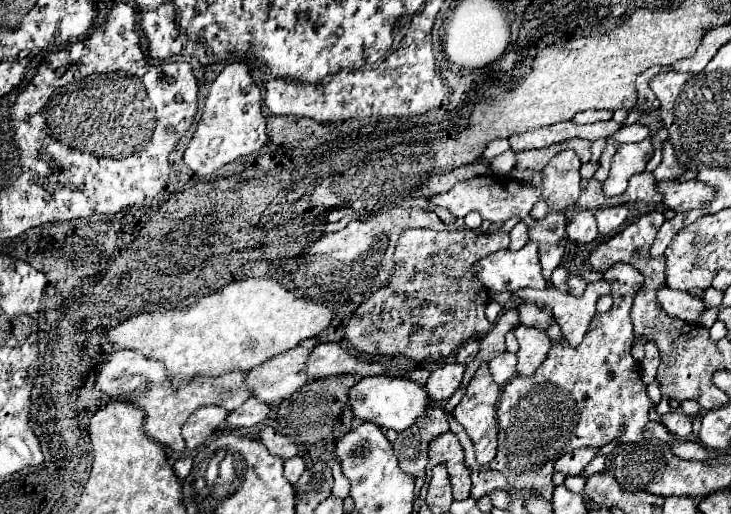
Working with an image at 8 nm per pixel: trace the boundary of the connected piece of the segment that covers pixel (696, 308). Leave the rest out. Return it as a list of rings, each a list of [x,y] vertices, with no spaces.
[[[660,288],[658,290],[660,306],[670,314],[684,322],[696,322],[702,312],[706,310],[704,302],[698,296],[692,296],[690,292],[672,290],[672,288]]]

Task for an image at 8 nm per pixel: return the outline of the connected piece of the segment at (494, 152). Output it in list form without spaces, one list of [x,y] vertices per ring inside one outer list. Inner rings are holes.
[[[500,138],[500,140],[492,140],[492,142],[488,144],[488,148],[484,150],[482,158],[484,158],[484,160],[490,160],[490,158],[494,158],[494,156],[498,156],[498,154],[506,152],[506,146],[508,146],[508,140],[506,140],[506,138]]]

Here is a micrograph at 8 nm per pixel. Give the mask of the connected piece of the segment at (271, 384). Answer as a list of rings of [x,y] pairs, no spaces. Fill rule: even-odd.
[[[304,340],[298,348],[282,352],[274,356],[274,360],[250,370],[246,374],[246,386],[254,392],[254,396],[266,400],[266,404],[290,398],[296,390],[312,382],[312,378],[306,374],[306,360],[314,344],[318,342]]]

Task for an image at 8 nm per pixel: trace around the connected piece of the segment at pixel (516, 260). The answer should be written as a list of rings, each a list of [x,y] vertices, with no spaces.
[[[528,242],[522,250],[498,250],[478,264],[474,264],[476,276],[488,290],[516,292],[518,288],[548,288],[548,280],[542,274],[538,244]]]

